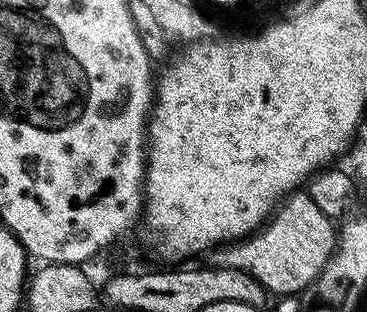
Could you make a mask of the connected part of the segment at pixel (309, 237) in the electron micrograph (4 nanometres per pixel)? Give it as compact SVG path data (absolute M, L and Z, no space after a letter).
M295 191L257 233L219 248L213 254L218 267L250 273L270 295L298 295L320 275L338 245L335 222L311 199L309 192Z

